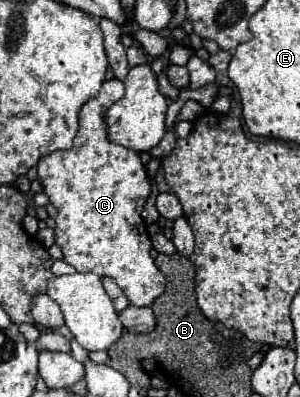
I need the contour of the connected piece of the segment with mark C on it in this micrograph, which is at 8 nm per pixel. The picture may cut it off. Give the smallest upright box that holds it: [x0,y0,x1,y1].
[37,80,165,306]

